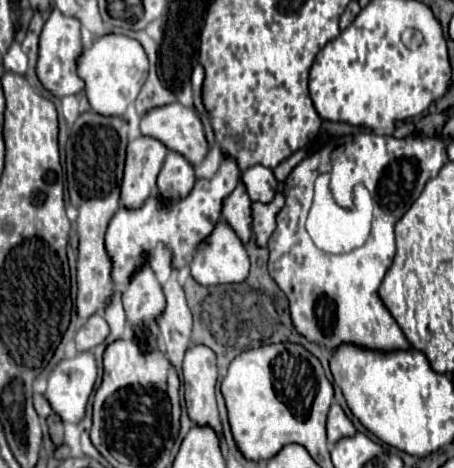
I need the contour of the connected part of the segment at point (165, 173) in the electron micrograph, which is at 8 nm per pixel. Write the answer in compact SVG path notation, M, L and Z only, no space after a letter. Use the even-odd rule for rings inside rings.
M168 151L158 175L158 193L162 193L166 201L178 201L178 197L186 197L186 193L190 193L194 181L192 165L182 155Z

